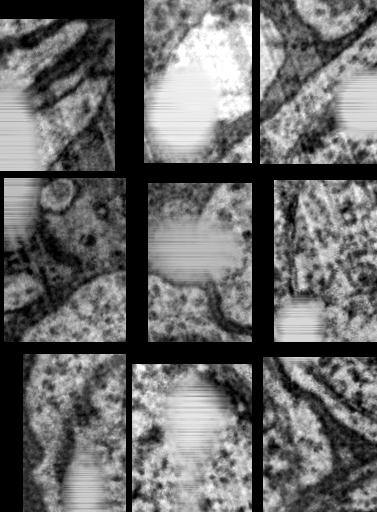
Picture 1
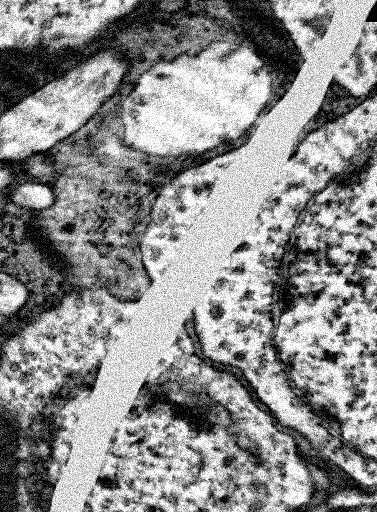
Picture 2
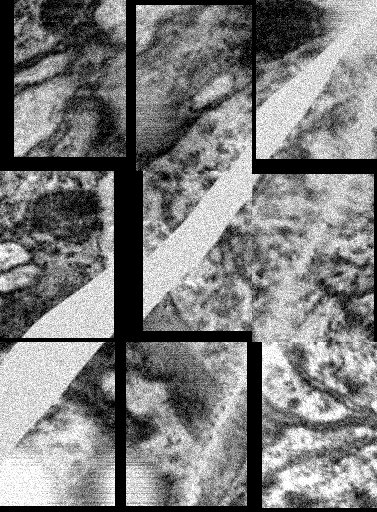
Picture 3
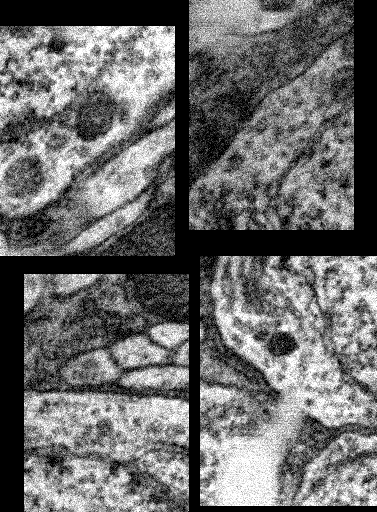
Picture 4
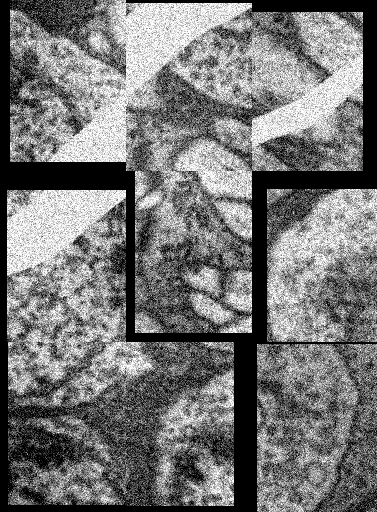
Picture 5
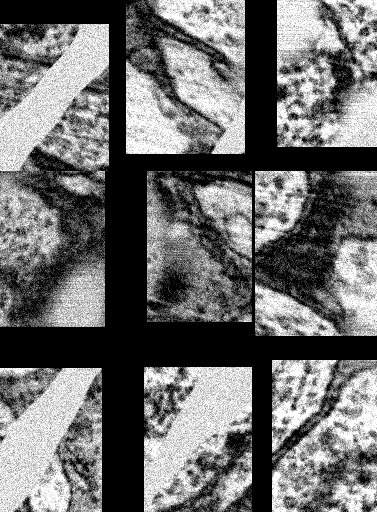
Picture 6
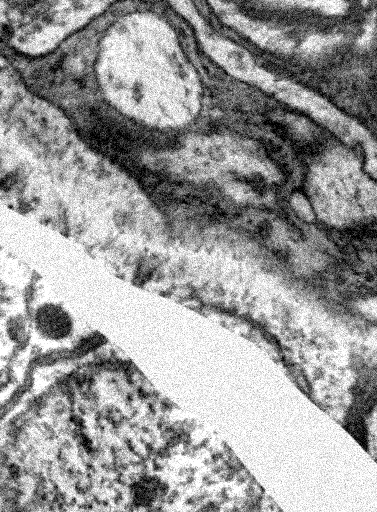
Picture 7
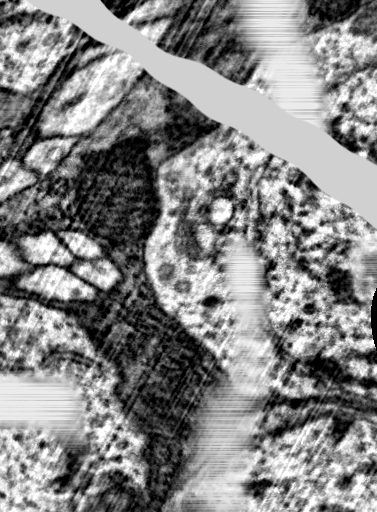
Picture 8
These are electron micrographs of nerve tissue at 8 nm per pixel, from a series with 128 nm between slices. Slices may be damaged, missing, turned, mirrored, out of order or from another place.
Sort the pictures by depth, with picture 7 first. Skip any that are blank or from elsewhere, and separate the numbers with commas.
7, 1, 2, 6, 5, 3, 8, 4

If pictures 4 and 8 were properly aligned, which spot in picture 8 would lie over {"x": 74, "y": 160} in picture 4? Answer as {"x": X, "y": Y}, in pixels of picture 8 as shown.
{"x": 71, "y": 57}

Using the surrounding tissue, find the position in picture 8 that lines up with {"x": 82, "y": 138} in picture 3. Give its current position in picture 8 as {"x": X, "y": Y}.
{"x": 112, "y": 136}

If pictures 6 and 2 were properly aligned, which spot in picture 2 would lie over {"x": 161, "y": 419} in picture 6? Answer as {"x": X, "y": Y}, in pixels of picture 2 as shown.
{"x": 355, "y": 380}

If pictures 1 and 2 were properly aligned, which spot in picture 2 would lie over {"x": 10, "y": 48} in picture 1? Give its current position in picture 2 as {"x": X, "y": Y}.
{"x": 5, "y": 44}

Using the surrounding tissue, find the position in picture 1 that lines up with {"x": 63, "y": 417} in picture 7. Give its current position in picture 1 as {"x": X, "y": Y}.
{"x": 239, "y": 402}

